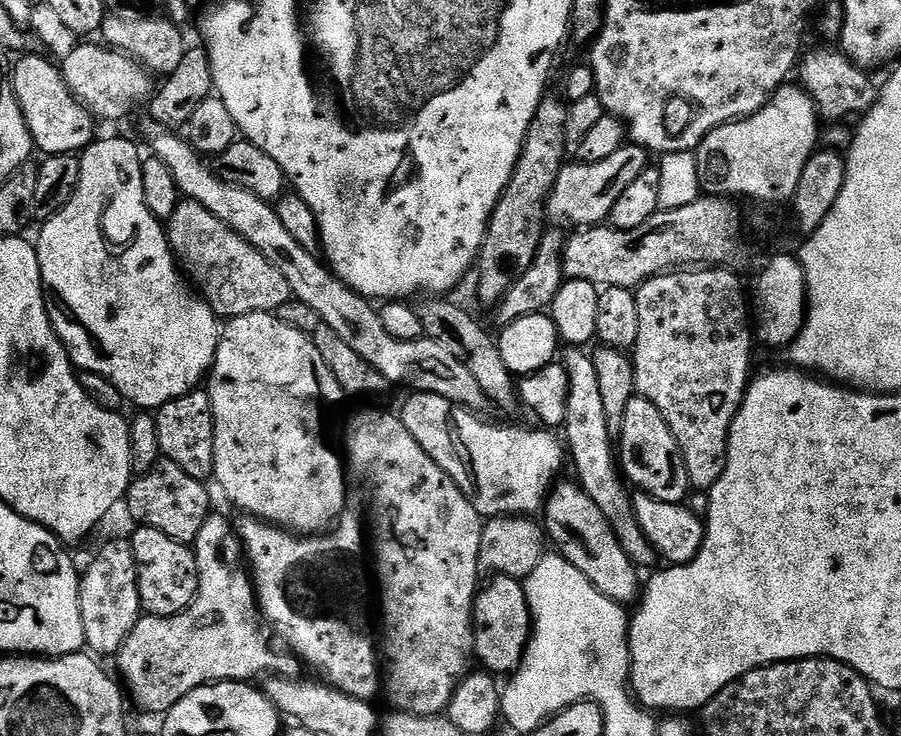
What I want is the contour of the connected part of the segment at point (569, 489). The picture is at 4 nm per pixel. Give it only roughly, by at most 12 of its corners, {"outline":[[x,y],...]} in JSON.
{"outline":[[579,483],[546,497],[562,555],[606,598],[635,605],[642,576]]}

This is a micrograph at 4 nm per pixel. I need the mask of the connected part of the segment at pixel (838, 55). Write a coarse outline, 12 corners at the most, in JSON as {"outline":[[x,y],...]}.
{"outline":[[836,48],[805,51],[799,83],[828,120],[859,117],[877,85]]}

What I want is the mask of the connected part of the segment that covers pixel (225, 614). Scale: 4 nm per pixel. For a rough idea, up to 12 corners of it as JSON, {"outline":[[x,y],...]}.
{"outline":[[222,513],[194,541],[187,608],[144,614],[123,683],[163,709],[183,680],[268,656],[242,545]]}

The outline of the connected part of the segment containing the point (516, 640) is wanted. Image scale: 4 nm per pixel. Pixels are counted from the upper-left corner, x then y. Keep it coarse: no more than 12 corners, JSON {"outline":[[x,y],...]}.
{"outline":[[496,574],[472,606],[475,659],[520,665],[532,635],[523,583]]}

